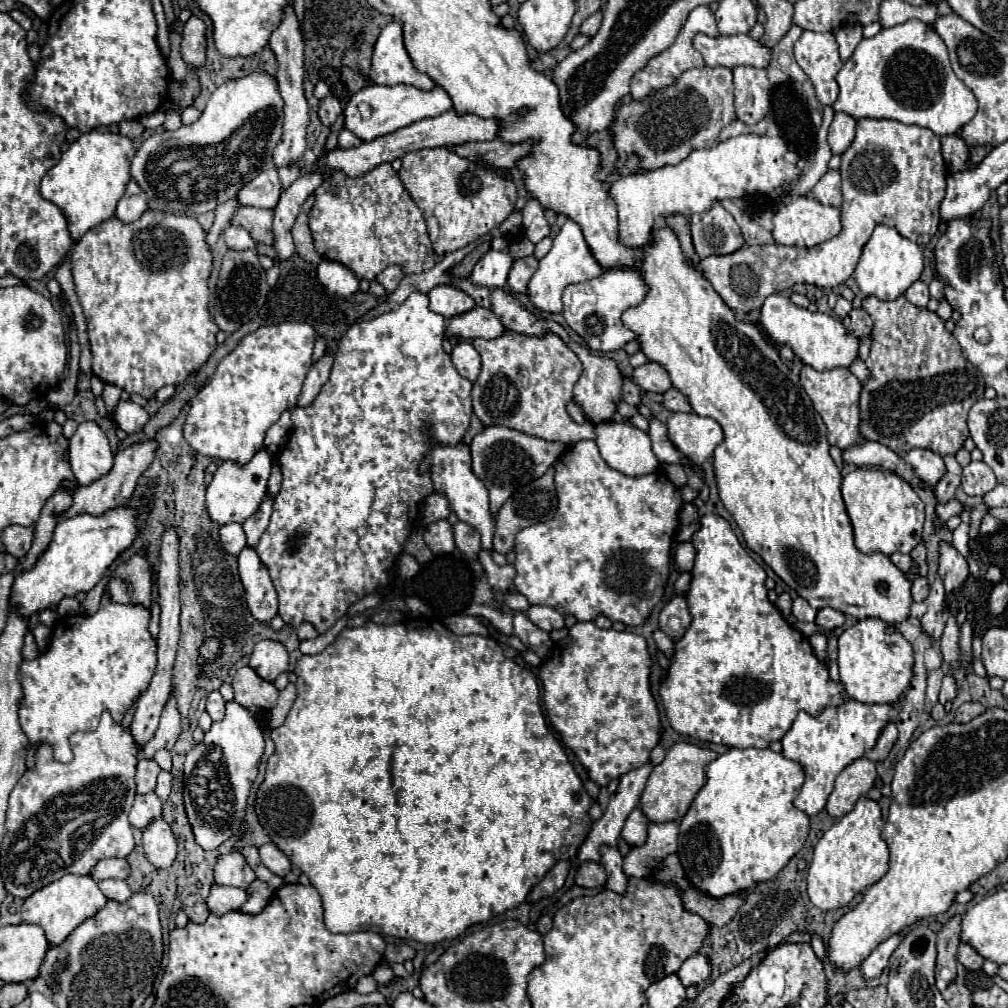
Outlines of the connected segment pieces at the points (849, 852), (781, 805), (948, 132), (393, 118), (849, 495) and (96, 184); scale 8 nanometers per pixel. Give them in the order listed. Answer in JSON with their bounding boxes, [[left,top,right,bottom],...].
[[807,798,889,912],[679,748,809,898],[833,20,977,136],[343,84,453,140],[841,468,923,554],[41,130,135,242]]

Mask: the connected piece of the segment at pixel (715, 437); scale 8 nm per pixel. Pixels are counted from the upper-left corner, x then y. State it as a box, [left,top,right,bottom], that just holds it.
[667,412,723,466]

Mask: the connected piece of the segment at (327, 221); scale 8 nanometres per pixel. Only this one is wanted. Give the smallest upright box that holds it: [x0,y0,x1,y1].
[309,164,435,280]

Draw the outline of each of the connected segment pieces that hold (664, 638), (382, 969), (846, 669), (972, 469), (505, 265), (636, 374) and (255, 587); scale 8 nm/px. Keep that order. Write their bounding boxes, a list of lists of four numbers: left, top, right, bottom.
[[653,630,673,658],[372,966,394,986],[839,618,913,704],[961,462,999,496],[469,250,513,288],[633,362,671,394],[237,546,277,624]]

